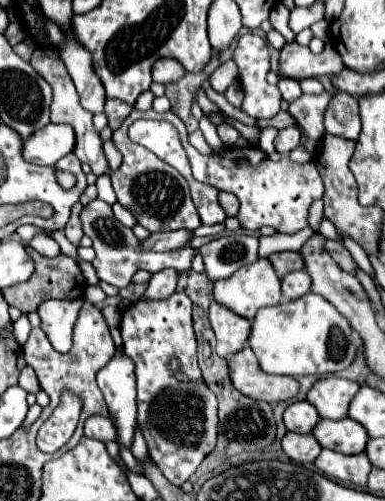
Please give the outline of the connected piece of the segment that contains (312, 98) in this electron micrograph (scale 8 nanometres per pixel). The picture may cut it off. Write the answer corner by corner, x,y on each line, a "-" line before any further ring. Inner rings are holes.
321,92
321,94
303,94
295,102
289,105
289,113
299,126
305,128
309,138
323,138
325,136
325,126
323,126
323,114
327,104
331,102
333,92

